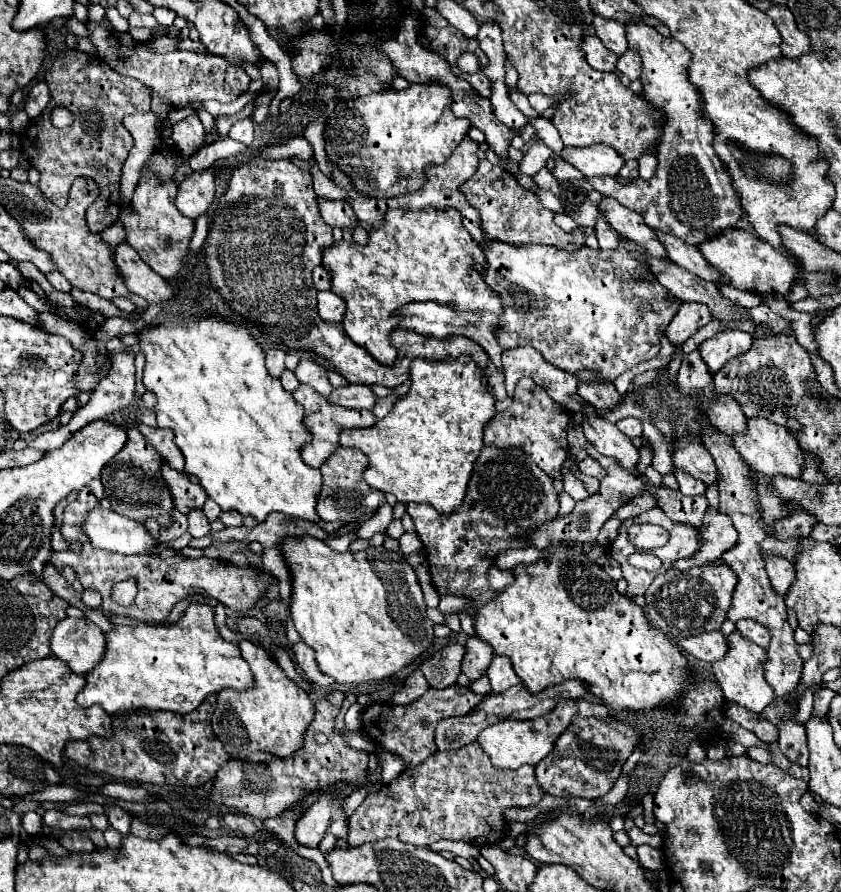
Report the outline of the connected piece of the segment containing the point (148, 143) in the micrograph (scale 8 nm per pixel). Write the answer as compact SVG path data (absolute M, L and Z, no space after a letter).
M146 112L146 114L128 114L124 116L124 126L134 138L134 148L130 150L130 156L124 164L122 170L122 206L126 210L132 210L132 194L134 186L140 180L140 170L144 162L150 156L150 150L154 150L160 142L160 134L156 130L156 114Z

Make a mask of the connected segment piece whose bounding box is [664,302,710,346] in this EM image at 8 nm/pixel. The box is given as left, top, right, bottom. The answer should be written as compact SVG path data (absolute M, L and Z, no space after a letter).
M682 302L678 314L676 314L676 316L672 318L672 322L668 324L664 336L668 338L670 344L678 346L678 344L682 344L686 338L690 338L694 332L698 332L702 326L706 326L708 322L710 322L710 314L708 314L706 306Z

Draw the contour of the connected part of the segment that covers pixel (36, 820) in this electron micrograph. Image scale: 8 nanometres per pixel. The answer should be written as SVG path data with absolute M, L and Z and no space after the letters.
M36 812L24 814L24 818L22 818L22 828L26 830L26 834L36 836L36 834L42 830L42 818L40 818L40 814L36 814Z

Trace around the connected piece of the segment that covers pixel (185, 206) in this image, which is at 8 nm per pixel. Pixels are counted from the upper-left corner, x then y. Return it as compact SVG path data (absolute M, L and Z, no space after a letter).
M212 168L204 172L192 172L180 186L176 194L176 206L182 214L196 220L208 210L214 200L214 172Z

